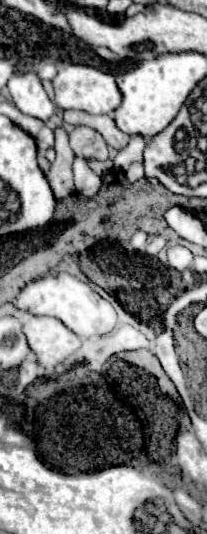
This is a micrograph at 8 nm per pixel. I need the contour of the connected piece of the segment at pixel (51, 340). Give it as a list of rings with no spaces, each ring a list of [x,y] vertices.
[[[31,315],[23,323],[23,333],[43,367],[57,367],[81,347],[81,339],[55,317]]]

